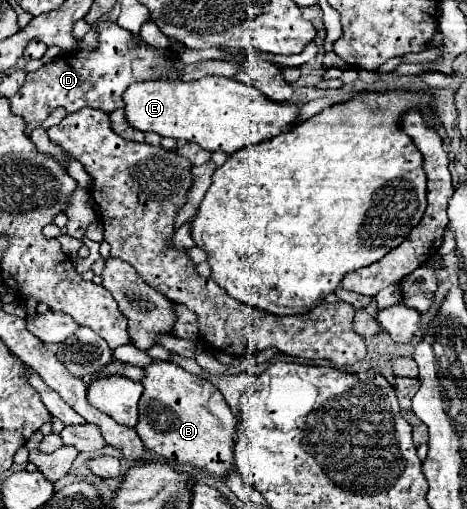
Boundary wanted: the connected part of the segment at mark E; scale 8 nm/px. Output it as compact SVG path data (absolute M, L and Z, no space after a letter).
M205 76L194 82L142 82L130 86L122 98L130 126L142 132L158 132L160 136L196 142L208 152L224 154L288 132L298 120L302 106L294 102L274 102L252 86L222 76Z

